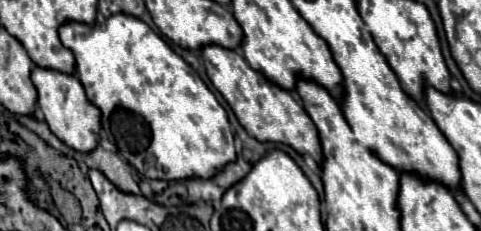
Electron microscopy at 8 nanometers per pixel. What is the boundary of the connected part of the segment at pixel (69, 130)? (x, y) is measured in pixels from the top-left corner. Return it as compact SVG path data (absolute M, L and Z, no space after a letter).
M34 68L32 70L32 82L38 90L38 106L44 112L48 128L72 150L78 152L92 152L98 146L100 138L100 128L102 128L102 112L86 100L86 92L76 76L68 76L56 70L44 70L44 68Z

